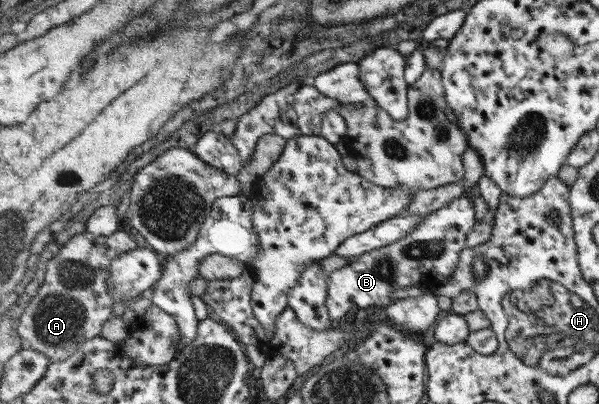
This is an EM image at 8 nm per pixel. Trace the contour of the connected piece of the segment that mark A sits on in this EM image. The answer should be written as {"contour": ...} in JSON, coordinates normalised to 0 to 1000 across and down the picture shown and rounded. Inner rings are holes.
{"contour":[[[209,562],[182,584],[140,572],[109,594],[97,626],[80,646],[75,693],[37,780],[32,824],[45,859],[73,874],[85,899],[93,899],[114,891],[124,874],[130,874],[144,844],[169,832],[174,804],[189,787],[190,775],[190,743],[185,728],[179,725],[179,686],[184,683],[185,646],[202,626],[230,614],[225,587]]]}

